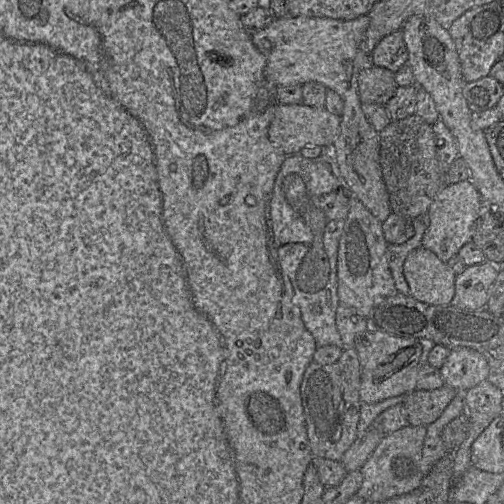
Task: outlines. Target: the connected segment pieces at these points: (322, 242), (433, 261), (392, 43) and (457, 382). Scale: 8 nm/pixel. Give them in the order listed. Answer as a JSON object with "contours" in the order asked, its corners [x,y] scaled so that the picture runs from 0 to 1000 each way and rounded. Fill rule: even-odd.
{"contours":[[[[595,302],[569,308],[548,349],[534,405],[534,429],[550,512],[562,540],[573,552],[583,585],[581,601],[597,617],[607,653],[621,665],[629,688],[665,685],[685,692],[667,647],[667,615],[673,605],[669,581],[669,508],[673,476],[692,421],[698,381],[679,351],[667,313],[659,304],[639,304],[627,313],[605,313]]],[[[833,490],[813,500],[800,542],[821,593],[851,605],[895,605],[907,546],[857,498]]],[[[796,60],[760,73],[736,105],[738,129],[768,135],[782,145],[808,125],[808,119],[810,103]]],[[[907,690],[893,696],[873,740],[881,764],[921,780],[966,754],[970,726],[954,700],[933,690]]]]}

